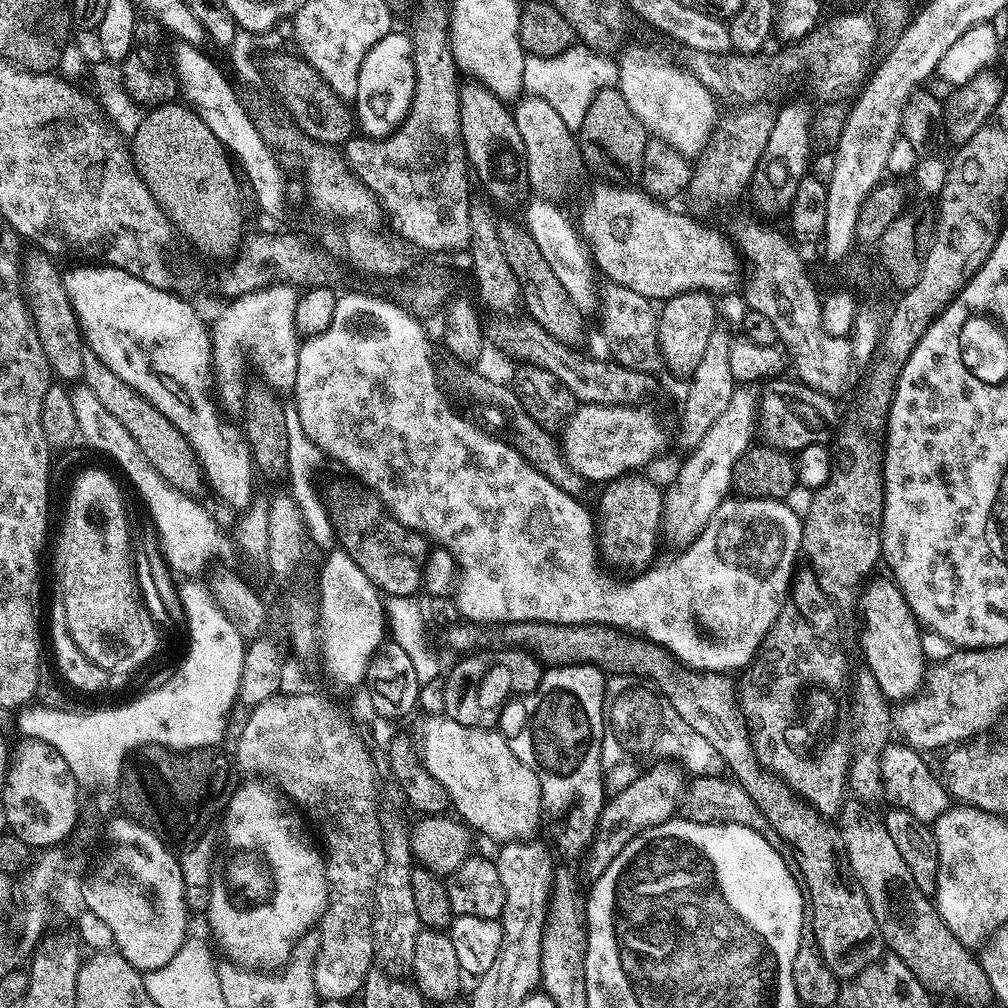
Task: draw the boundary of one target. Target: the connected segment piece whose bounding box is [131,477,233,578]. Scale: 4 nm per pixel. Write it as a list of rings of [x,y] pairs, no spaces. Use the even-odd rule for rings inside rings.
[[[162,477],[160,478],[136,478],[136,483],[134,483],[134,485],[131,487],[142,498],[150,514],[151,520],[154,523],[156,523],[156,536],[157,537],[155,536],[155,539],[158,541],[158,548],[163,555],[165,563],[168,565],[169,569],[171,569],[173,573],[177,574],[177,572],[181,572],[179,575],[184,578],[199,577],[202,573],[200,571],[202,571],[203,568],[206,567],[207,564],[211,562],[211,560],[228,560],[231,558],[233,541],[230,539],[230,536],[229,536],[230,541],[228,541],[228,536],[226,533],[223,532],[222,529],[220,529],[219,522],[216,520],[212,520],[211,514],[208,513],[207,510],[204,509],[203,506],[200,505],[198,501],[196,501],[197,497],[195,495],[189,494],[187,492],[179,492],[179,490],[177,490],[174,485],[168,483],[167,480],[163,480]]]

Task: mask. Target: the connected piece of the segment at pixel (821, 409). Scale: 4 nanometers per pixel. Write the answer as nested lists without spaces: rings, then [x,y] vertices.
[[[796,378],[778,379],[769,379],[763,385],[764,394],[762,392],[758,398],[758,428],[763,439],[772,447],[789,454],[799,454],[811,444],[828,444],[832,427],[836,424],[836,400],[800,383]]]

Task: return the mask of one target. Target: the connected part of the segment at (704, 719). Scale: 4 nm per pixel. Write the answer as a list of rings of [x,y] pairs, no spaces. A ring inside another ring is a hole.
[[[642,638],[637,641],[637,673],[635,672],[635,675],[637,677],[639,677],[638,675],[645,676],[649,680],[645,681],[654,686],[655,691],[668,700],[670,706],[674,706],[674,710],[678,710],[682,722],[686,722],[686,726],[690,726],[690,730],[698,730],[698,734],[702,734],[702,738],[706,738],[706,742],[710,742],[714,746],[714,750],[720,752],[720,757],[724,759],[731,779],[740,784],[742,790],[746,790],[746,794],[750,794],[750,798],[754,800],[754,806],[758,806],[758,810],[764,816],[764,823],[770,832],[772,828],[771,835],[777,841],[779,841],[778,839],[785,840],[796,851],[796,864],[800,867],[798,876],[802,881],[803,891],[806,893],[806,908],[810,913],[810,931],[816,939],[820,956],[826,966],[833,975],[844,982],[853,979],[859,972],[871,967],[885,955],[886,945],[878,930],[878,922],[874,922],[870,902],[866,902],[866,894],[850,870],[844,842],[840,839],[835,827],[830,828],[827,825],[829,823],[821,819],[811,807],[800,803],[784,781],[757,760],[751,748],[749,737],[743,730],[744,724],[738,709],[738,692],[733,681],[731,684],[728,681],[729,677],[724,674],[698,672],[682,667],[664,648],[659,648],[656,644],[651,644]]]

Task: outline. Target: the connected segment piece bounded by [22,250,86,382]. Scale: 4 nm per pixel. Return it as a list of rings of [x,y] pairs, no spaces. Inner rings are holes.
[[[32,250],[22,260],[22,279],[24,281],[24,297],[28,302],[28,311],[38,330],[38,342],[42,342],[42,351],[46,353],[46,362],[52,368],[52,375],[57,381],[83,381],[82,350],[86,346],[76,321],[74,310],[70,306],[70,298],[66,294],[64,277],[57,261],[46,252]]]

